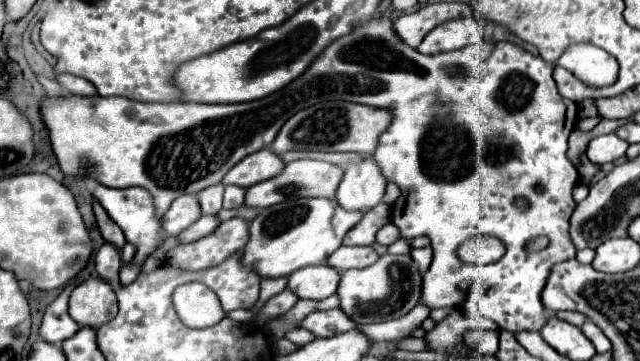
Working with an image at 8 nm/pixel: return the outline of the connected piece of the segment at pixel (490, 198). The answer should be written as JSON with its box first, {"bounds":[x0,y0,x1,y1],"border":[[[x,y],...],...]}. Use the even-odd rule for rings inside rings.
{"bounds":[39,16,618,332],"border":[[[385,16],[381,20],[371,20],[363,26],[357,26],[351,34],[341,36],[327,50],[323,50],[303,76],[293,80],[283,90],[255,102],[143,104],[129,98],[67,94],[59,98],[45,96],[39,108],[41,120],[49,132],[53,154],[65,176],[83,178],[85,170],[89,178],[103,186],[141,186],[153,194],[157,216],[161,218],[175,198],[181,194],[197,194],[207,186],[219,184],[239,160],[269,146],[281,130],[281,124],[301,108],[325,100],[345,100],[373,108],[387,108],[393,114],[393,120],[379,136],[375,162],[387,182],[395,182],[401,190],[401,196],[391,206],[391,222],[401,230],[401,236],[427,236],[431,240],[433,262],[423,276],[421,302],[429,308],[455,308],[463,300],[459,282],[467,278],[479,278],[481,284],[495,290],[493,322],[501,330],[537,332],[537,328],[541,328],[541,320],[547,316],[541,304],[541,288],[549,276],[549,268],[561,260],[575,258],[577,252],[569,238],[569,218],[575,210],[571,194],[577,186],[579,174],[567,158],[567,140],[575,130],[579,105],[557,92],[553,70],[563,66],[575,72],[577,78],[585,84],[598,88],[617,80],[618,62],[605,50],[586,43],[569,46],[559,62],[545,62],[541,56],[533,56],[509,42],[481,42],[453,52],[425,56],[405,46],[393,32],[391,24],[393,20]],[[610,75],[613,75],[614,80],[606,79]],[[537,184],[543,186],[543,192],[535,192]],[[517,198],[523,198],[527,206],[517,206]],[[473,236],[499,238],[507,248],[505,256],[499,262],[485,266],[463,262],[457,256],[457,248]],[[535,236],[547,236],[551,244],[541,252],[529,254],[523,246]]]}

